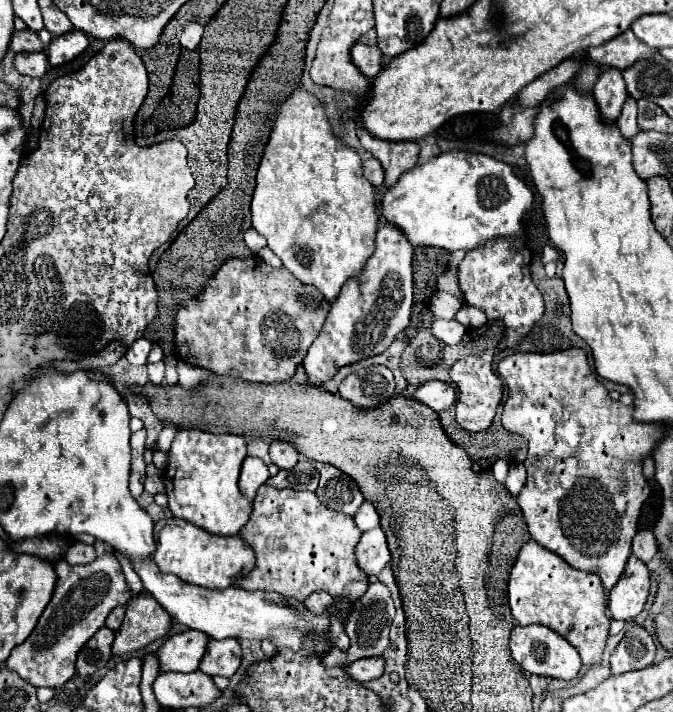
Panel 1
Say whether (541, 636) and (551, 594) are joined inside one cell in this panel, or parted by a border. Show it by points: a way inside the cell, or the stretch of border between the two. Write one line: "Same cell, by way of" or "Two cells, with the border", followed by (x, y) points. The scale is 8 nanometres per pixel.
Two cells, with the border (517, 624), (521, 626), (540, 624), (550, 627), (559, 636), (565, 637), (578, 650), (583, 664)

